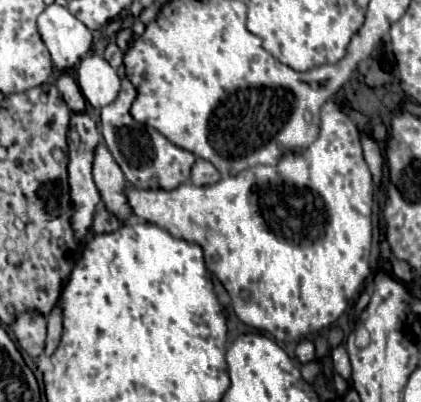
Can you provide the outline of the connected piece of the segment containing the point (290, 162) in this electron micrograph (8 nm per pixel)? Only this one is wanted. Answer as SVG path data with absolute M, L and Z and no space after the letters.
M333 100L325 102L325 106L321 108L321 130L319 130L319 138L313 142L313 146L309 146L309 150L305 150L305 154L285 154L275 166L253 166L247 168L235 176L229 176L225 180L219 180L213 186L193 186L193 184L181 184L175 190L139 190L139 188L127 188L127 198L129 204L133 208L135 216L145 218L151 224L157 224L159 228L167 230L171 236L179 238L179 240L187 240L193 244L199 244L203 250L203 258L205 258L205 266L207 270L221 280L221 284L225 286L227 294L231 296L231 304L233 310L237 314L237 318L257 330L269 332L271 336L275 336L275 340L301 340L311 332L317 332L321 328L331 326L347 308L349 300L353 298L353 294L359 292L359 288L363 286L365 278L371 272L369 266L369 254L371 254L371 240L373 240L373 226L371 226L371 212L373 212L373 180L369 174L369 168L365 166L365 158L363 158L363 150L361 150L361 142L359 142L359 130L353 124L353 120L341 112L337 108L337 104Z

